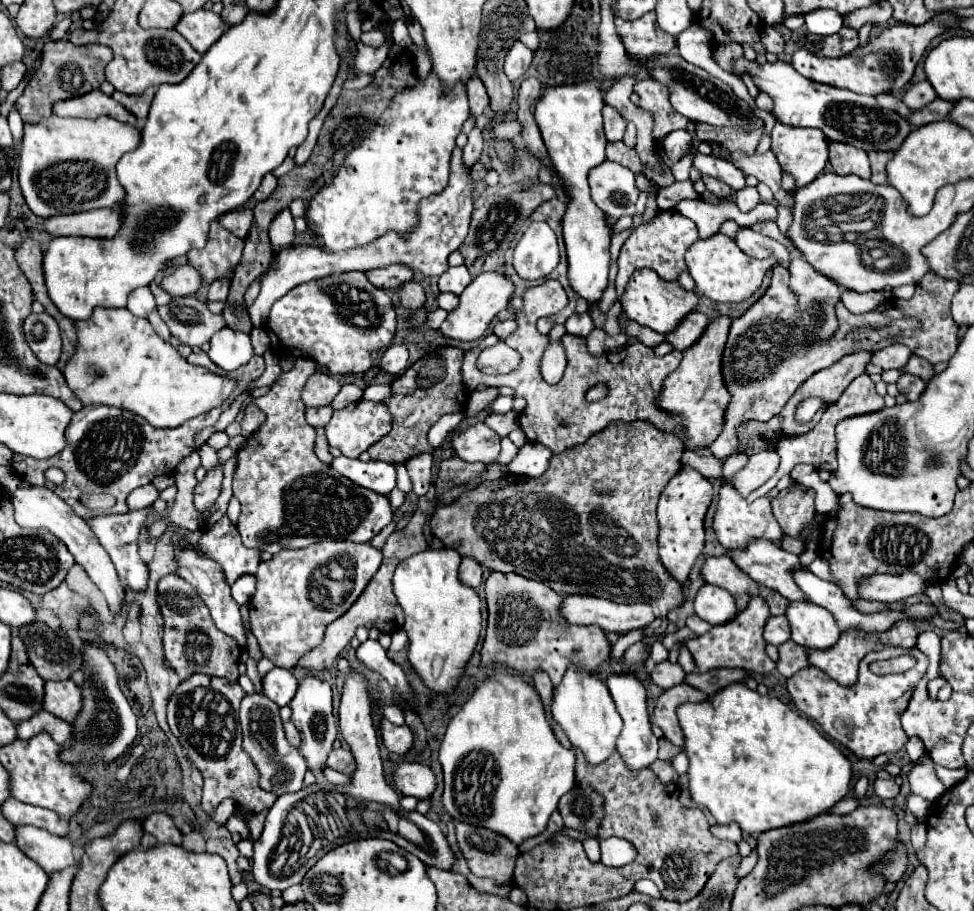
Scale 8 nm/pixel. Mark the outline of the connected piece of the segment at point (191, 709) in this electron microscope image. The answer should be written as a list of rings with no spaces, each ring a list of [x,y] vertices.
[[[193,673],[187,677],[187,681],[181,681],[173,695],[169,697],[167,703],[167,721],[171,727],[171,733],[179,739],[181,747],[185,747],[189,761],[203,773],[205,785],[203,785],[203,809],[209,811],[217,807],[225,797],[235,795],[237,805],[243,809],[251,809],[255,813],[269,809],[277,795],[267,793],[265,789],[259,789],[259,771],[255,769],[251,757],[247,757],[243,749],[243,735],[241,735],[241,725],[239,725],[239,703],[245,697],[245,691],[241,689],[239,683],[229,683],[219,677],[207,677],[205,673]]]

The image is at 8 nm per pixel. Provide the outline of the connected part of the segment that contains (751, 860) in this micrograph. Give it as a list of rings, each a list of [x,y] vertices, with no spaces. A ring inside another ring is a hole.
[[[753,848],[750,855],[742,859],[739,865],[739,869],[737,870],[737,873],[736,873],[737,877],[741,879],[745,875],[747,875],[749,872],[751,872],[757,860],[758,860],[758,854],[756,849]]]

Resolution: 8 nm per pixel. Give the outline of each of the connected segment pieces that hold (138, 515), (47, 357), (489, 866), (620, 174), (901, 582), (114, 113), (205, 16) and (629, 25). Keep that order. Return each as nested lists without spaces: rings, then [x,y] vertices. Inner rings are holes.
[[[151,507],[129,511],[129,513],[123,513],[123,515],[103,515],[103,517],[93,517],[93,519],[87,521],[89,527],[93,529],[93,533],[97,535],[99,543],[105,547],[111,561],[115,563],[119,577],[125,579],[127,587],[137,591],[137,593],[143,593],[147,589],[147,583],[149,583],[149,569],[147,569],[147,565],[143,563],[143,559],[139,557],[139,551],[137,551],[139,533],[141,533],[141,527],[145,525],[149,509]]]
[[[31,313],[25,319],[25,339],[37,359],[45,365],[55,365],[59,361],[63,349],[61,333],[57,321],[49,317],[49,313]]]
[[[457,823],[455,829],[457,843],[473,875],[491,877],[497,883],[511,883],[515,859],[519,855],[517,845],[483,827]]]
[[[605,161],[589,173],[591,199],[611,219],[635,215],[635,203],[639,189],[635,185],[635,173],[619,163]]]
[[[875,573],[875,577],[861,577],[859,579],[859,599],[867,601],[903,601],[911,595],[919,595],[925,591],[925,581],[915,573],[903,575],[885,575]]]
[[[99,89],[85,93],[83,97],[57,101],[53,105],[53,113],[59,117],[87,117],[87,119],[95,119],[99,115],[109,115],[121,123],[137,125],[137,119],[131,111],[127,111],[121,103],[117,103],[113,97],[107,97]]]
[[[197,9],[195,13],[183,13],[175,27],[199,53],[205,53],[225,31],[221,17],[209,9]]]
[[[655,11],[635,21],[623,21],[621,17],[615,17],[615,27],[623,39],[625,53],[633,61],[645,61],[655,53],[669,53],[675,49],[675,37],[659,29]]]

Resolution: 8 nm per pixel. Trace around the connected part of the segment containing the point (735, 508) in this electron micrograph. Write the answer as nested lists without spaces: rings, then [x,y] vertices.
[[[723,481],[721,487],[719,487],[719,501],[717,501],[715,517],[713,517],[713,529],[717,533],[719,543],[725,549],[741,549],[741,547],[747,545],[749,539],[755,539],[755,537],[757,539],[769,539],[773,543],[777,543],[783,537],[783,531],[779,529],[773,513],[771,513],[771,501],[769,501],[769,497],[759,497],[753,503],[749,503],[727,481]]]

